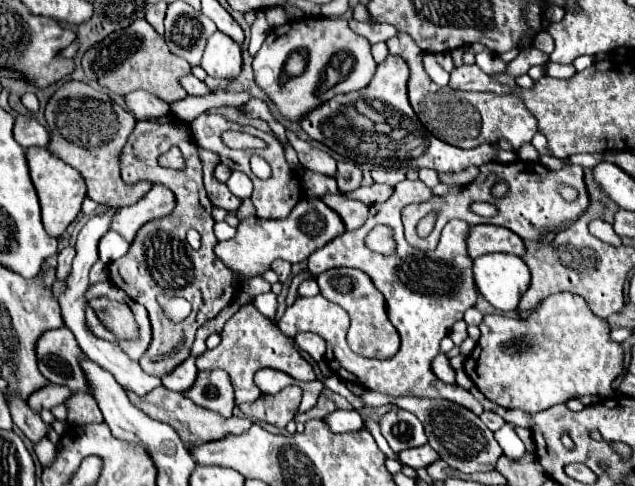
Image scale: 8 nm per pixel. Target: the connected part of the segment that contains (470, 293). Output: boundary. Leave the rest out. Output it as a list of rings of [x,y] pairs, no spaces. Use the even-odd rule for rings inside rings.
[[[402,181],[396,185],[394,195],[370,207],[368,219],[362,229],[356,229],[356,235],[336,237],[322,249],[314,251],[308,257],[308,269],[314,275],[320,275],[332,267],[354,267],[362,269],[374,283],[374,287],[384,295],[388,318],[398,331],[401,338],[400,351],[384,361],[375,358],[365,358],[350,351],[346,345],[346,331],[350,327],[348,313],[340,309],[336,303],[328,303],[322,297],[300,297],[290,309],[286,309],[284,317],[280,319],[278,327],[286,337],[296,337],[298,331],[312,331],[318,333],[328,343],[326,359],[334,367],[334,371],[344,369],[350,377],[354,377],[362,387],[370,391],[380,391],[386,395],[416,395],[416,397],[434,397],[434,399],[448,399],[454,401],[476,415],[482,415],[482,403],[466,389],[458,385],[442,385],[432,369],[430,361],[440,353],[440,341],[448,335],[450,327],[462,319],[468,307],[476,303],[476,285],[472,277],[472,259],[466,253],[466,233],[468,225],[464,221],[448,221],[442,229],[440,243],[434,251],[418,251],[404,239],[404,229],[400,221],[400,211],[414,203],[414,201],[428,201],[432,191],[422,181]],[[372,225],[388,225],[394,231],[396,253],[394,255],[380,255],[366,247],[364,237],[372,229]]]

